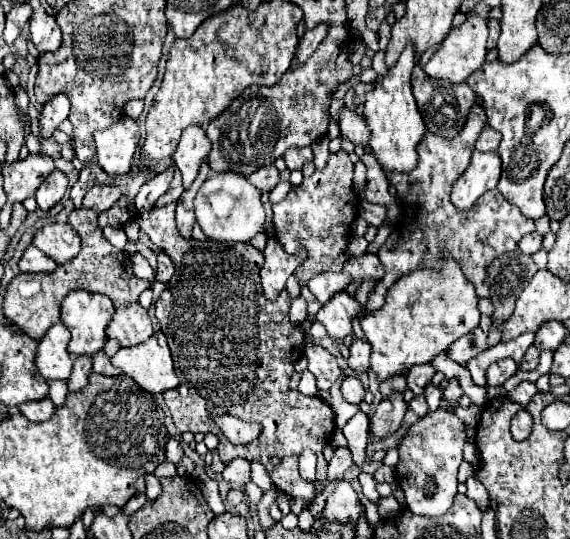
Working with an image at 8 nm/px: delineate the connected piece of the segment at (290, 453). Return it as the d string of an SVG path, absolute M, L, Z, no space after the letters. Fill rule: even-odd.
M167 204L163 208L153 208L139 216L139 228L151 238L151 242L161 248L175 264L175 274L159 300L155 302L155 318L161 324L161 332L167 336L171 356L175 362L175 370L179 376L179 386L163 392L165 404L171 412L171 418L179 432L213 432L219 436L219 458L227 464L231 458L245 458L249 462L261 462L273 484L283 490L289 498L313 500L315 484L307 482L299 476L299 456L305 448L311 448L317 456L317 482L327 480L327 460L323 458L323 446L331 440L335 430L333 410L319 396L305 396L289 388L289 380L293 376L295 362L303 356L305 350L305 334L299 324L289 320L289 304L291 296L287 290L279 294L275 302L267 302L263 298L261 276L259 270L263 266L263 252L251 246L249 242L211 242L183 238L175 226L175 204ZM233 414L241 420L259 422L261 434L257 440L249 444L231 444L221 434L215 424L215 416ZM279 456L281 466L273 466L271 458Z

